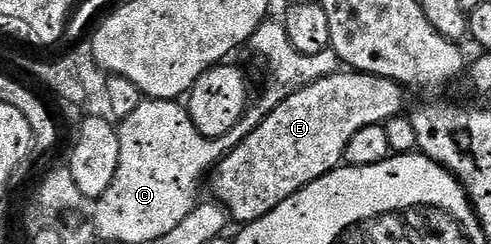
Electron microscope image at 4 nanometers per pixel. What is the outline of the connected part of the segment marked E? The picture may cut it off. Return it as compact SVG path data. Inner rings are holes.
M337 72L332 75L328 75L326 78L318 79L315 83L308 84L307 87L302 88L292 96L288 96L286 100L279 107L271 112L263 123L250 136L248 136L238 147L232 148L227 155L222 158L222 161L217 163L212 170L212 178L214 174L214 194L219 206L223 206L226 209L227 215L231 219L234 218L242 224L249 224L265 219L267 214L272 214L274 209L282 205L284 200L295 197L301 190L305 190L308 184L313 182L321 182L322 177L326 174L330 174L333 170L337 170L339 166L343 165L346 149L348 148L348 140L352 140L352 136L356 136L356 132L360 132L360 128L368 128L369 126L380 126L385 124L389 118L397 118L403 113L402 110L406 106L406 97L408 97L407 91L399 84L399 82L393 82L388 80L384 76L372 76L371 74L359 74L357 72Z

